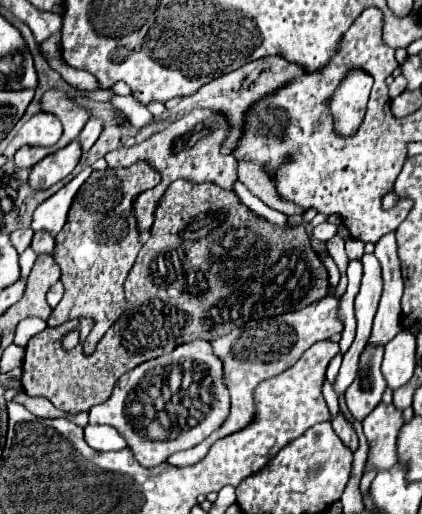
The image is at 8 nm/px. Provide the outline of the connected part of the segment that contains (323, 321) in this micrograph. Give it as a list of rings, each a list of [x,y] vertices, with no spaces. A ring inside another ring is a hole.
[[[328,295],[318,302],[295,311],[295,313],[283,313],[271,319],[259,319],[253,323],[245,323],[243,327],[233,329],[231,333],[211,341],[213,353],[223,361],[223,375],[225,375],[225,385],[231,393],[231,413],[229,419],[221,425],[221,429],[217,429],[213,435],[209,435],[209,439],[201,441],[197,447],[175,453],[167,459],[169,465],[173,467],[187,467],[187,465],[195,465],[199,463],[207,451],[211,449],[211,445],[217,439],[223,439],[227,435],[233,435],[241,429],[245,429],[253,419],[255,419],[255,399],[253,399],[253,391],[255,387],[267,379],[267,377],[275,377],[281,371],[293,367],[299,357],[303,355],[303,351],[307,351],[313,343],[321,341],[321,339],[329,339],[335,333],[343,331],[343,323],[339,319],[339,304],[333,295]]]

